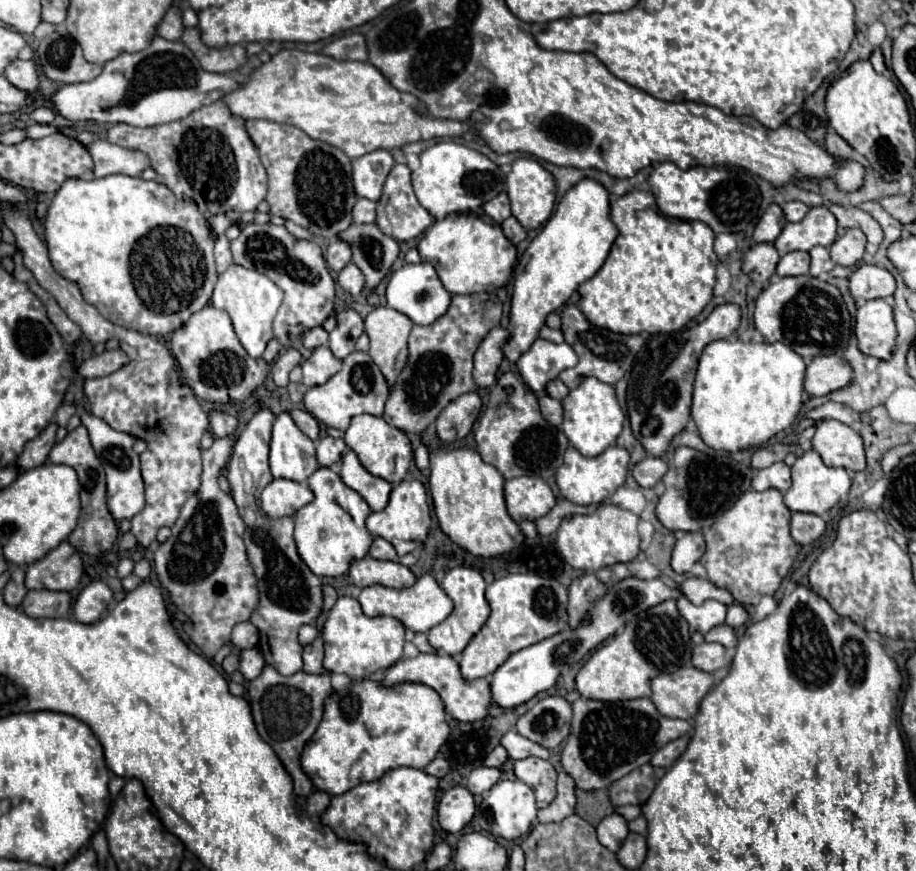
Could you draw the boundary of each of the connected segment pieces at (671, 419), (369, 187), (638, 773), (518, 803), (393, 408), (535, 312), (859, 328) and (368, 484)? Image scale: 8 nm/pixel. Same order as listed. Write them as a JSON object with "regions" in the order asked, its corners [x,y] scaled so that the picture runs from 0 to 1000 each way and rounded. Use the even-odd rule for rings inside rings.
{"regions":[[[[790,348],[784,350],[760,375],[738,382],[714,385],[701,398],[701,403],[692,414],[686,437],[686,479],[690,486],[692,502],[703,511],[707,520],[725,525],[731,504],[749,490],[749,486],[753,483],[755,442],[766,401],[782,389],[793,389],[801,385],[806,373],[808,373],[808,352],[801,348]]],[[[406,173],[391,183],[384,183],[384,212],[391,226],[413,231],[419,208],[430,189],[426,173]]],[[[710,876],[688,885],[683,892],[668,899],[666,906],[668,924],[703,924],[712,913],[712,908],[716,906],[714,897],[721,897],[725,887],[727,883],[712,881]]],[[[544,897],[531,913],[531,917],[526,920],[526,933],[528,938],[524,940],[524,947],[528,954],[533,954],[539,961],[550,961],[557,966],[566,966],[570,961],[574,961],[579,956],[579,952],[583,949],[583,945],[587,943],[587,927],[585,927],[585,917],[583,917],[583,908],[570,899],[570,897]]],[[[539,336],[493,339],[489,357],[472,373],[452,373],[448,382],[448,412],[434,440],[426,447],[419,481],[439,495],[459,497],[476,483],[480,472],[500,454],[517,449],[515,408],[526,387],[546,371],[548,348]]],[[[635,206],[609,233],[607,245],[592,265],[579,277],[566,307],[561,310],[561,332],[557,343],[557,387],[550,392],[550,410],[563,417],[574,401],[587,389],[594,366],[611,355],[633,325],[642,323],[662,300],[672,274],[672,258],[666,254],[664,219],[646,208]]],[[[950,343],[943,350],[937,350],[932,382],[943,408],[972,412],[978,389],[974,352],[965,343]]],[[[378,518],[373,522],[373,532],[371,532],[369,545],[382,561],[391,564],[397,571],[397,575],[404,580],[406,587],[417,587],[421,582],[421,575],[426,571],[428,557],[424,552],[402,543],[395,536],[395,532],[391,529],[386,518]]]]}

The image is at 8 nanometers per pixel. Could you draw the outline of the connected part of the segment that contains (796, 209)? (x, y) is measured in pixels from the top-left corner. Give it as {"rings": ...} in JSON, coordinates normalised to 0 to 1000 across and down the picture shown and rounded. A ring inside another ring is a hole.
{"rings":[[[862,231],[854,238],[854,242],[858,254],[873,254],[882,245],[882,238],[876,231]]]}

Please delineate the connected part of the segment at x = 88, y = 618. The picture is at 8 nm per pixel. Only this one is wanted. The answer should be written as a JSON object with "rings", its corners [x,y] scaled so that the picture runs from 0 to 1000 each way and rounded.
{"rings":[[[100,667],[92,674],[81,692],[81,711],[87,715],[103,715],[111,708],[122,690],[122,679],[111,667]]]}

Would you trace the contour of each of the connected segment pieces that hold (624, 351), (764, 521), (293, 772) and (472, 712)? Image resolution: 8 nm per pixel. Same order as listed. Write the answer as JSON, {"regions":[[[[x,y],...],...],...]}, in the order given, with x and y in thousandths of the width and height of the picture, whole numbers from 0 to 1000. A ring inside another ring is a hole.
{"regions":[[[[620,350],[616,352],[616,357],[611,359],[614,362],[614,382],[616,382],[616,389],[618,394],[627,401],[627,405],[631,408],[631,419],[624,421],[624,424],[618,424],[614,426],[609,433],[611,437],[620,444],[620,447],[627,447],[631,444],[631,440],[640,433],[653,433],[655,437],[662,437],[666,442],[675,440],[681,428],[690,421],[690,414],[694,410],[694,405],[699,403],[699,398],[703,396],[701,387],[699,385],[675,385],[675,382],[668,382],[668,380],[662,380],[662,378],[655,378],[651,373],[646,373],[638,362],[635,357],[629,352],[629,350]]],[[[836,561],[836,564],[814,564],[775,607],[769,610],[771,617],[771,633],[764,642],[769,649],[773,665],[786,674],[799,681],[801,690],[808,695],[825,695],[832,683],[845,683],[845,679],[852,674],[852,667],[860,660],[860,656],[867,649],[867,642],[871,637],[871,626],[862,617],[862,584],[858,584],[854,575],[854,566],[849,561]]],[[[290,763],[286,768],[286,773],[277,782],[271,784],[271,798],[269,800],[271,800],[273,814],[275,814],[279,837],[284,842],[284,846],[308,871],[312,885],[319,892],[321,913],[328,913],[328,915],[336,915],[341,908],[341,899],[328,881],[328,865],[330,865],[334,851],[343,844],[343,839],[352,825],[354,805],[360,796],[362,796],[360,773],[338,775],[332,770],[325,770],[317,777],[310,777],[295,763]]],[[[459,750],[452,757],[437,757],[434,761],[430,761],[421,777],[417,780],[419,786],[430,786],[437,782],[448,782],[448,784],[461,784],[467,786],[472,791],[476,791],[476,796],[483,800],[487,816],[500,825],[500,828],[524,828],[533,821],[533,814],[537,809],[537,796],[535,796],[535,784],[533,780],[520,780],[520,782],[509,782],[502,775],[502,763],[498,761],[496,754],[491,752],[465,752]]]]}

